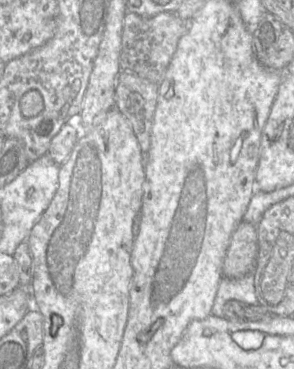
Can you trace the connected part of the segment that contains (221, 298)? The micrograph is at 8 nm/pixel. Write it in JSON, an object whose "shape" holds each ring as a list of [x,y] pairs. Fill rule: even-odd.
{"shape":[[[254,272],[240,279],[222,277],[215,296],[211,315],[224,317],[224,305],[229,300],[236,300],[243,305],[257,305],[254,288]]]}

